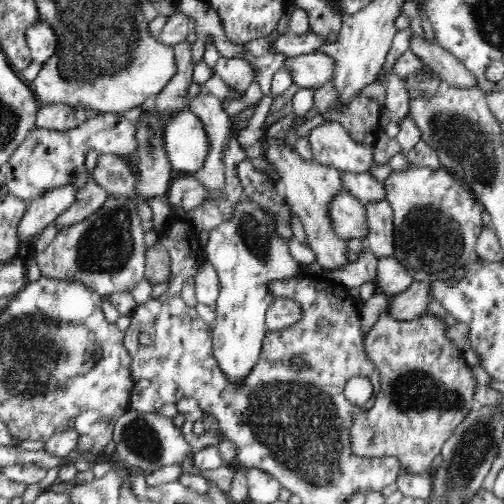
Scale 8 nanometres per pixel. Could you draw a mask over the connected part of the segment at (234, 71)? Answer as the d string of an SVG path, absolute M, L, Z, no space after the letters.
M219 56L215 74L220 77L229 88L244 94L249 84L255 80L255 70L249 66L245 58L222 58Z

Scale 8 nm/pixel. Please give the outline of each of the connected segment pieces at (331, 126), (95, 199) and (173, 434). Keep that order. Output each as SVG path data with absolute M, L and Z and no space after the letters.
M326 120L321 126L310 130L308 135L313 153L313 160L326 165L336 167L341 172L369 173L373 160L371 144L357 143L341 126L340 123Z
M90 178L86 186L79 190L76 201L56 218L56 227L63 229L81 222L97 212L110 197L94 180Z
M130 408L118 420L113 430L113 440L116 442L114 456L119 465L133 471L142 469L152 473L155 469L166 465L183 464L183 474L194 474L207 478L216 484L223 492L230 491L234 477L234 468L219 467L216 469L198 469L193 462L190 445L181 433L181 429L174 426L173 419L159 413L139 411Z

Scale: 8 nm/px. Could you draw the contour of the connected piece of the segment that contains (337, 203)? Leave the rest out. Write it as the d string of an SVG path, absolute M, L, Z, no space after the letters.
M349 192L340 193L331 203L330 219L336 235L344 241L364 240L369 234L365 205Z

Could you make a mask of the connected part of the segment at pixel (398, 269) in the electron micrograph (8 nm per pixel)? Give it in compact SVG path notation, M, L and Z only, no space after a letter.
M394 257L378 259L376 280L378 290L389 298L404 292L414 281L412 275Z

